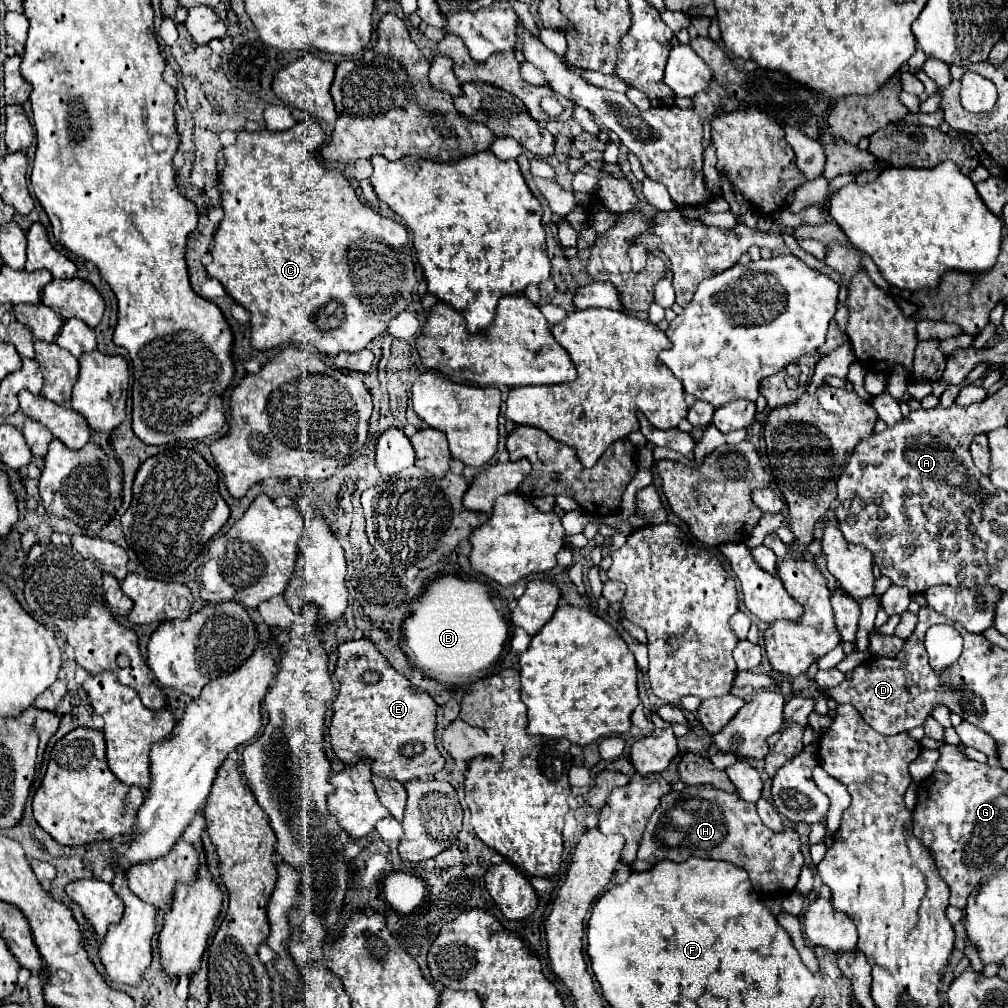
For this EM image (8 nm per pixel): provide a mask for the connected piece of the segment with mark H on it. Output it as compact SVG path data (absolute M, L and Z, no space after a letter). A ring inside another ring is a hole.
M685 787L683 791L671 791L665 797L661 797L661 805L651 815L647 829L643 833L643 839L639 843L637 861L631 865L635 871L647 871L655 863L663 859L671 861L687 861L689 857L703 857L703 859L723 859L729 861L749 873L749 879L753 883L755 893L761 899L777 899L789 895L799 879L799 871L803 867L803 853L801 853L801 841L793 827L785 827L783 831L769 829L757 815L755 803L743 801L739 793L725 793L715 787Z

